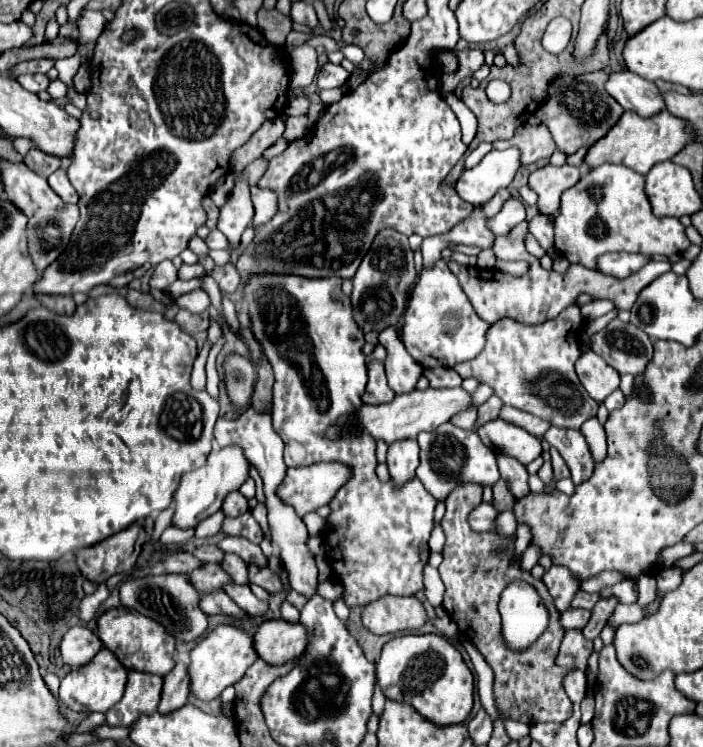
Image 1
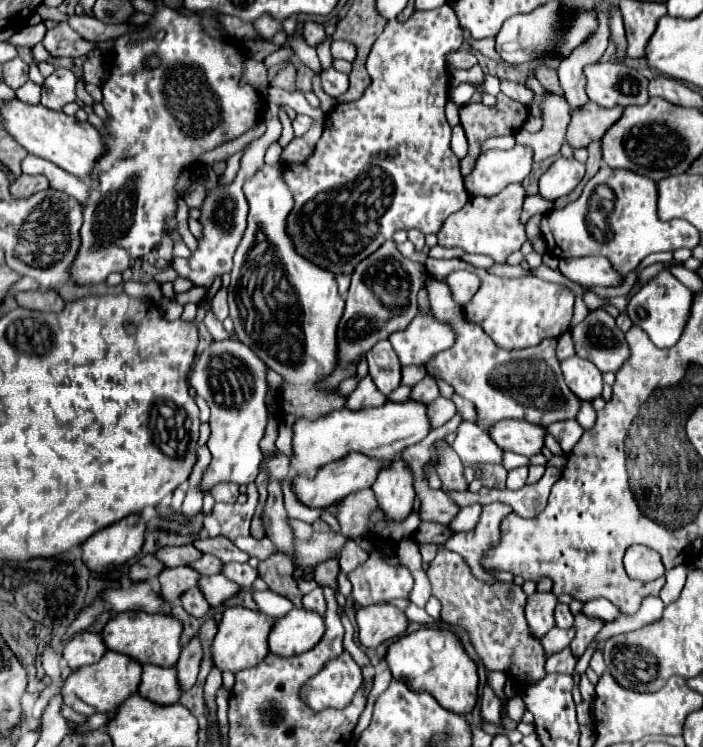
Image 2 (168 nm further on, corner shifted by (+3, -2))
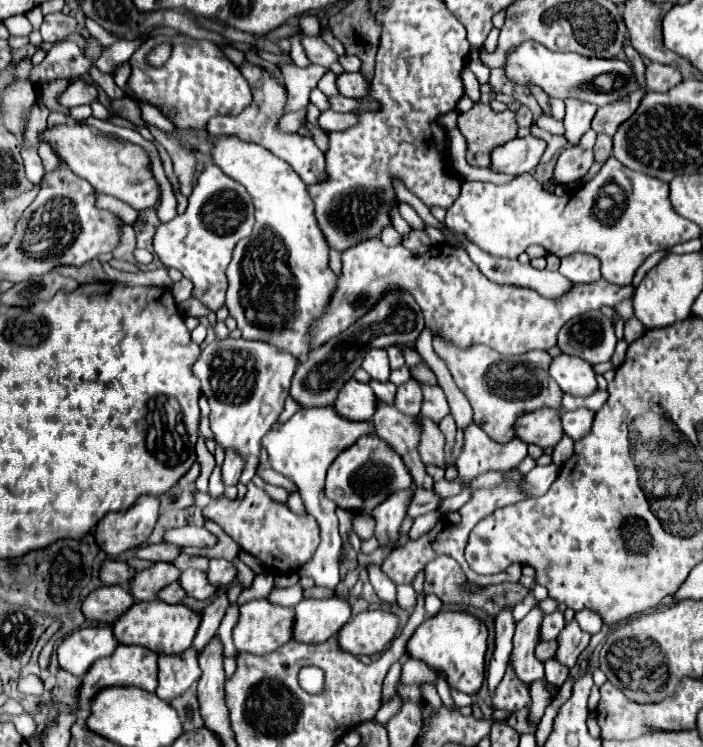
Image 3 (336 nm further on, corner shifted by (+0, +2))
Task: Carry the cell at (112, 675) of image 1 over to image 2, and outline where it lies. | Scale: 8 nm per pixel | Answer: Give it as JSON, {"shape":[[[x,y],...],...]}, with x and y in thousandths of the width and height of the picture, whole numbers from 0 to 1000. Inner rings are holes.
{"shape":[[[152,871],[141,888],[127,890],[127,893],[115,893],[110,901],[104,898],[92,909],[92,917],[87,922],[90,941],[121,960],[129,960],[135,954],[155,954],[178,933],[195,928],[198,914],[201,914],[201,898],[203,898],[203,893],[192,882],[172,877],[166,871]]]}

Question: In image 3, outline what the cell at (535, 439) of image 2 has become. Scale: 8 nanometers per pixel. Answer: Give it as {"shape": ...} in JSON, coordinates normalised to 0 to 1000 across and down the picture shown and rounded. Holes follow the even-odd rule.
{"shape":[[[768,548],[745,553],[734,561],[734,585],[748,596],[765,596],[771,601],[788,598],[799,588],[802,577],[797,569],[797,550]]]}

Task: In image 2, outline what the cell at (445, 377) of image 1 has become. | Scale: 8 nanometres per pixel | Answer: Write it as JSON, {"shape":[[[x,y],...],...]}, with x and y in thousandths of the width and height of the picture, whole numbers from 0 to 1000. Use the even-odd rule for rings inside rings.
{"shape":[[[607,502],[605,507],[599,507],[599,513],[587,515],[585,529],[582,529],[585,537],[593,537],[593,539],[602,539],[602,542],[613,539],[613,537],[622,534],[622,531],[624,531],[624,518],[622,518],[619,507],[610,505],[610,502]]]}

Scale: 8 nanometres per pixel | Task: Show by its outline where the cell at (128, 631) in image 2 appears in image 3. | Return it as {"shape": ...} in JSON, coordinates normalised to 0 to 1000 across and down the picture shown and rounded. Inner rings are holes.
{"shape":[[[196,805],[159,837],[159,845],[165,850],[165,858],[174,863],[202,863],[228,877],[250,877],[273,863],[282,837],[284,826],[262,810],[242,810],[233,805]]]}

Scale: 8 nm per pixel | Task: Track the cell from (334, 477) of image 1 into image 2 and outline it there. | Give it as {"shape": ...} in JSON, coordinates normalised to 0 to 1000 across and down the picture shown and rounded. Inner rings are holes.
{"shape":[[[496,606],[491,609],[488,614],[482,617],[474,617],[468,622],[462,622],[459,628],[454,628],[454,633],[448,636],[448,641],[437,641],[437,639],[420,639],[417,641],[417,655],[422,660],[422,665],[428,668],[428,673],[434,673],[437,679],[445,679],[445,681],[459,681],[465,676],[474,676],[485,668],[491,668],[494,663],[505,660],[505,657],[514,657],[514,655],[525,655],[539,631],[542,628],[550,628],[556,620],[550,614],[533,614],[533,612],[525,612],[519,606]]]}

